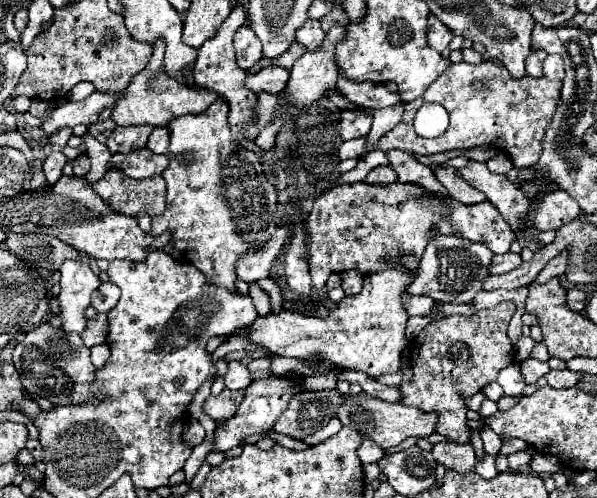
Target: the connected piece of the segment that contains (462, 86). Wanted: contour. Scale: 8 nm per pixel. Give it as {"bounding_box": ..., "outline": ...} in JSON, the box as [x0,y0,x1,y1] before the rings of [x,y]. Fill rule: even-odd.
{"bounding_box":[338,61,562,169],"outline":[[[484,61],[480,65],[456,63],[450,65],[444,71],[444,75],[440,75],[420,99],[406,103],[402,121],[392,131],[388,131],[388,135],[382,135],[372,147],[368,147],[366,137],[344,141],[340,145],[338,155],[340,159],[360,159],[372,149],[380,149],[380,151],[400,149],[406,153],[432,155],[438,151],[462,151],[478,145],[492,145],[508,153],[514,167],[518,169],[530,167],[532,163],[538,163],[544,131],[548,129],[550,119],[554,117],[560,99],[560,89],[562,89],[560,81],[550,81],[546,77],[514,79],[502,65],[494,61]],[[428,101],[440,103],[450,115],[450,127],[436,139],[424,139],[416,135],[412,127],[420,103],[428,103]]]}

